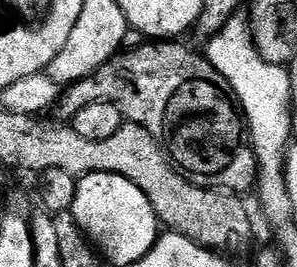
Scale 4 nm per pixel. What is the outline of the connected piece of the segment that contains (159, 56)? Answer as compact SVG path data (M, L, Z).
M152 40L125 49L114 54L84 79L65 85L60 101L54 107L54 114L57 119L70 120L78 116L82 108L101 104L117 106L127 121L146 128L146 132L150 132L150 136L154 136L164 147L176 169L194 184L241 196L247 195L247 190L255 187L256 152L244 120L244 110L230 80L226 80L226 76L222 76L222 72L218 72L218 68L214 68L214 64L210 64L201 51L199 54L178 40Z

